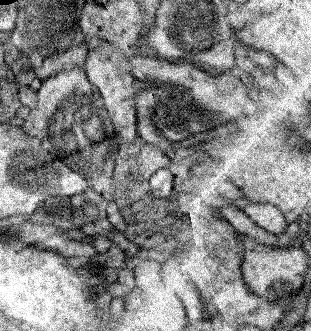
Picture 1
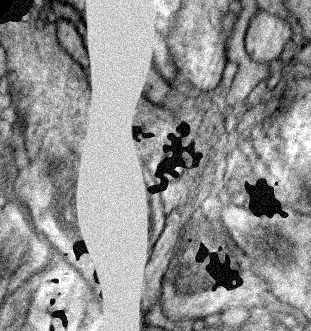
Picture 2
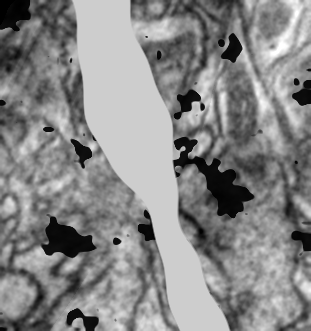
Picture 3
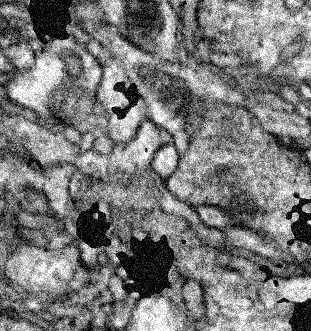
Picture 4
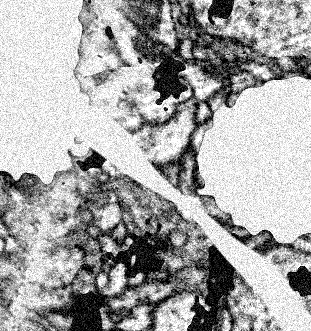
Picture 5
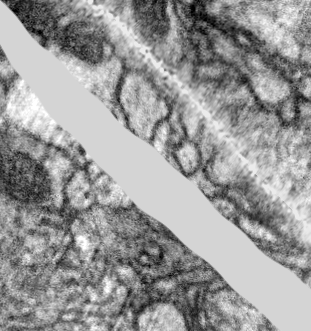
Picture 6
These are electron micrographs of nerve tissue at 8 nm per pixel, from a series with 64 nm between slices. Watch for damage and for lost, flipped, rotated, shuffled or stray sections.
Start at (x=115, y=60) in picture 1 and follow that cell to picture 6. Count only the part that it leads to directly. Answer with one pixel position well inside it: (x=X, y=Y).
(x=142, y=104)

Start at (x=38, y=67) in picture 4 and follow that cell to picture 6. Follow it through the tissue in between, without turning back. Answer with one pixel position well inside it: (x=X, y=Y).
(x=74, y=62)

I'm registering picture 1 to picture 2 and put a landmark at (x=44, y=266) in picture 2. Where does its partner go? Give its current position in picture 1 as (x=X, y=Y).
(x=149, y=34)

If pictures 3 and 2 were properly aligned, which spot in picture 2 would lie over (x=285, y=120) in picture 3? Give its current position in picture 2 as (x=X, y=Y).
(x=25, y=216)

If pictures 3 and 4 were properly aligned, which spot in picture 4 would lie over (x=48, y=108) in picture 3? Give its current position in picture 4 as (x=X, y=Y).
(x=45, y=156)

